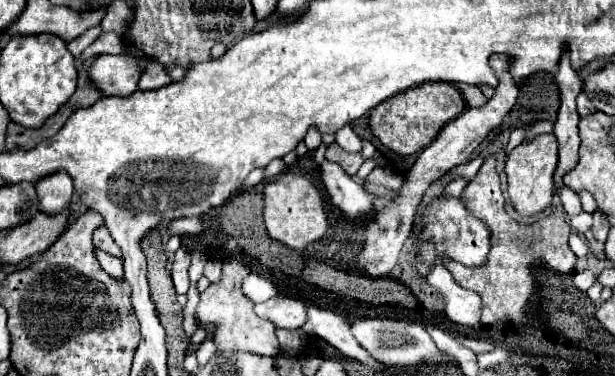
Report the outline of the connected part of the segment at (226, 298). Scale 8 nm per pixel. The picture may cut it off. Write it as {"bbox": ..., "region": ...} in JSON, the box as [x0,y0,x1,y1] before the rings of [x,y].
{"bbox":[196,258,278,356],"region":[[[230,258],[222,262],[222,278],[220,282],[210,284],[200,298],[196,308],[196,318],[200,324],[214,326],[214,344],[218,352],[254,352],[262,356],[276,356],[278,342],[276,342],[276,326],[270,320],[256,316],[254,302],[242,292],[242,282],[250,274],[250,270],[237,259]]]}

